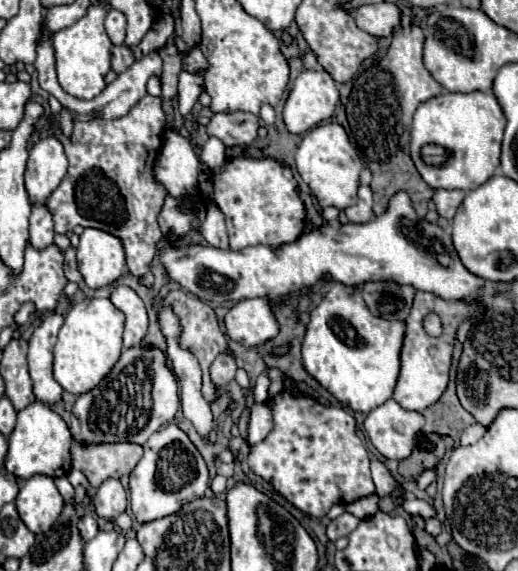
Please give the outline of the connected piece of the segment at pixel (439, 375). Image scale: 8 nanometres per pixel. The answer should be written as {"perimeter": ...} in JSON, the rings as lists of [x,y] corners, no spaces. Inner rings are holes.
{"perimeter":[[[418,291],[412,311],[406,319],[406,331],[404,331],[404,343],[400,351],[400,375],[394,389],[394,401],[400,403],[400,407],[408,411],[424,411],[432,403],[436,403],[446,385],[448,385],[448,373],[450,373],[450,359],[454,349],[454,335],[458,331],[458,325],[470,317],[472,309],[484,309],[484,305],[466,305],[464,301],[446,301],[432,293]],[[428,313],[438,313],[442,317],[444,333],[440,337],[426,335],[422,327],[422,319]]]}

